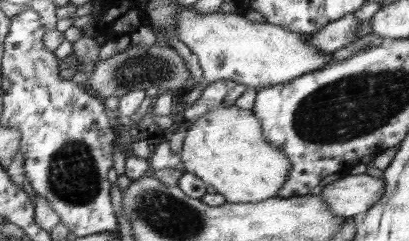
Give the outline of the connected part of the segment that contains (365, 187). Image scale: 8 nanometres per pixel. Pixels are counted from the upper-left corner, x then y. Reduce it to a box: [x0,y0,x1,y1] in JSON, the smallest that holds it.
[319,173,384,219]

